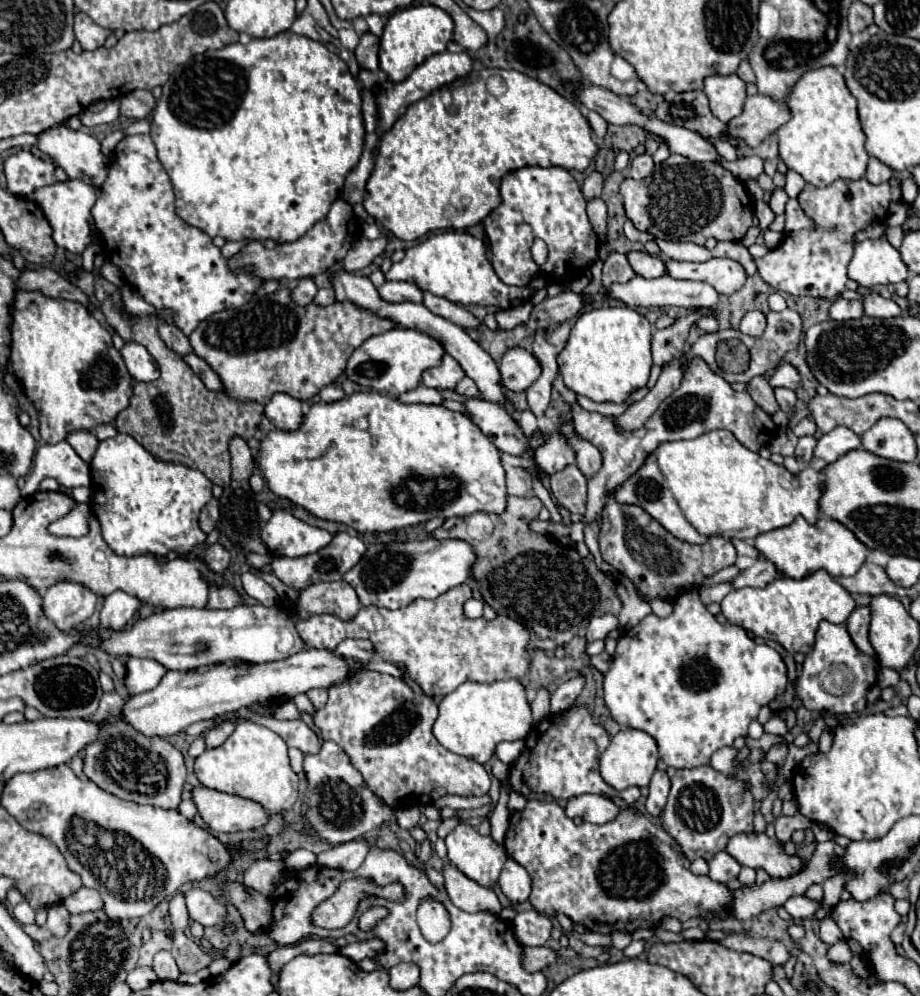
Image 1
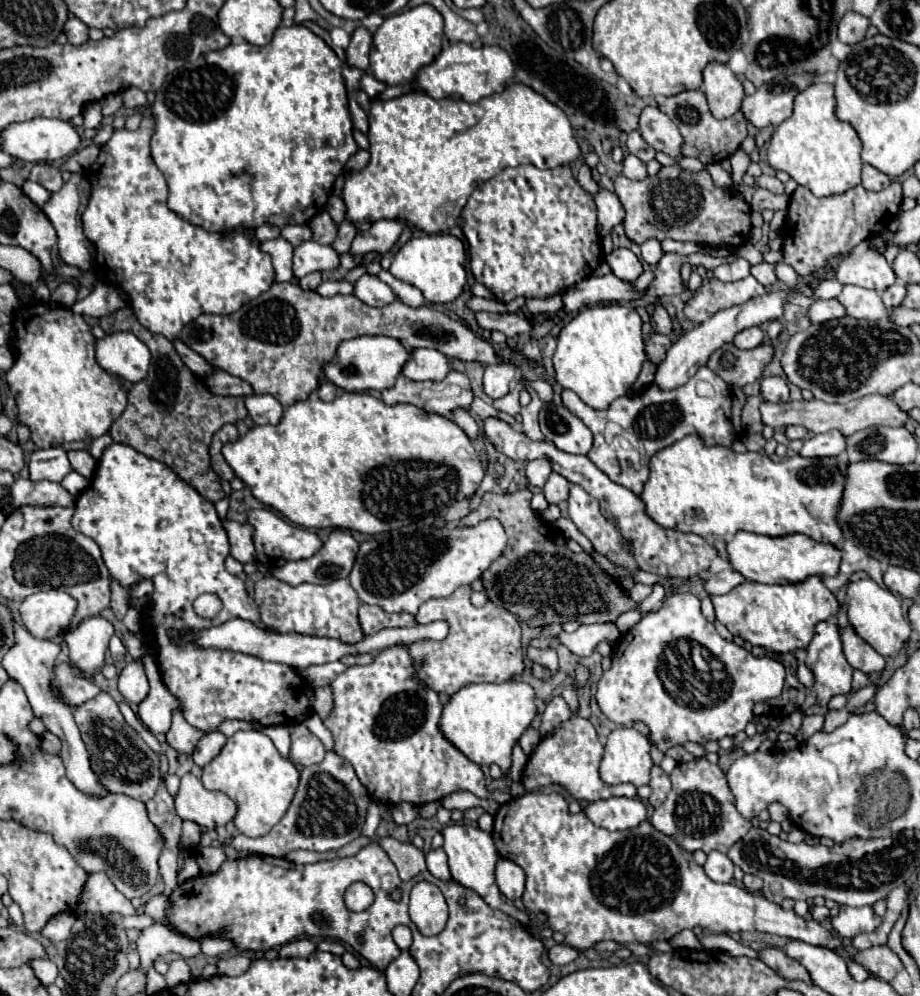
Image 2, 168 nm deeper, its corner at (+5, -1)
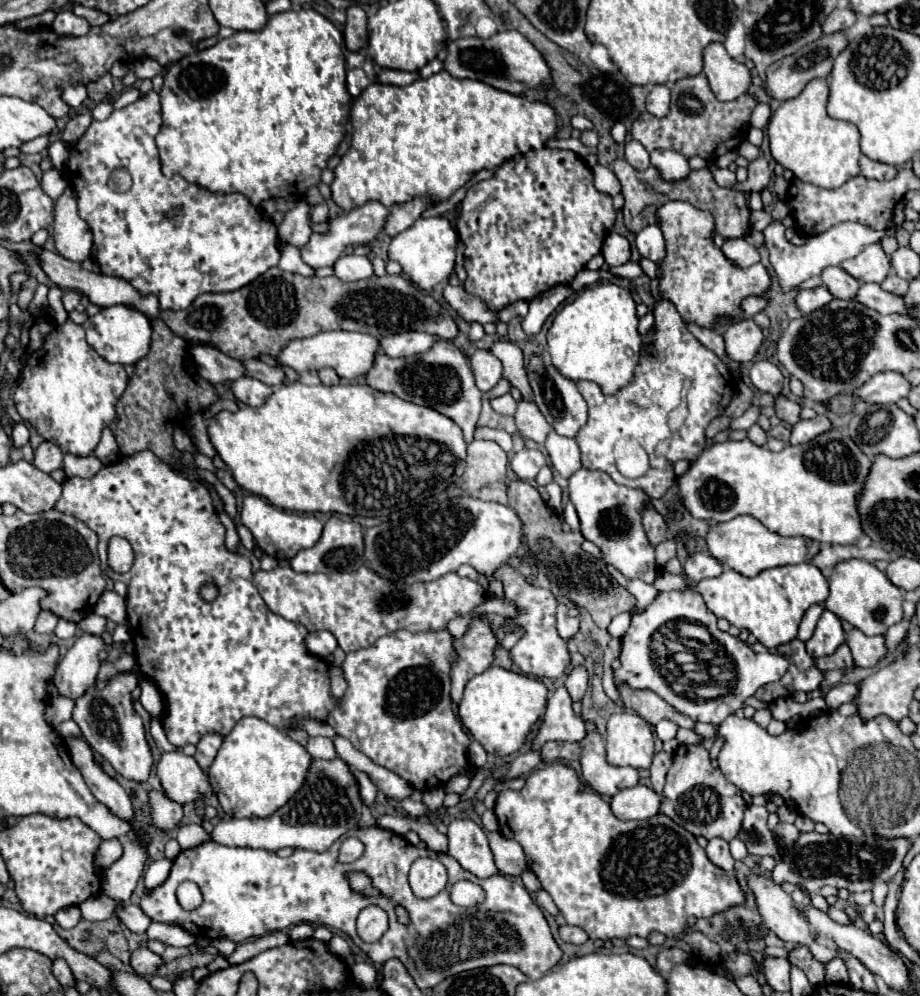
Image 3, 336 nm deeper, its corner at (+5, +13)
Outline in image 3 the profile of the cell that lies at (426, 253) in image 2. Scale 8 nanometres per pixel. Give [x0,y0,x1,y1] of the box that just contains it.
[388,218,458,290]

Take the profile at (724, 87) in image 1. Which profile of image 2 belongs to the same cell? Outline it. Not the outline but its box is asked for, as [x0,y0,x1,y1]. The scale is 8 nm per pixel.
[702,62,744,118]

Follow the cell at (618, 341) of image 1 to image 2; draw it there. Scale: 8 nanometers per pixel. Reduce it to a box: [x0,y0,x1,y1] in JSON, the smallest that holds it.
[554,304,646,410]

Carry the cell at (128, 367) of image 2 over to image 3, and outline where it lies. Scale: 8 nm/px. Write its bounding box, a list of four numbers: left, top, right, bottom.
[84,306,152,364]

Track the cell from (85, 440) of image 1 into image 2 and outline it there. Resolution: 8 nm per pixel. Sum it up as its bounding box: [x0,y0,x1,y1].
[68,450,96,480]

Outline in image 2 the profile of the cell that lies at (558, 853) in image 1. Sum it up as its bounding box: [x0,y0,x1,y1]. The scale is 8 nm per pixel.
[492,792,844,952]

